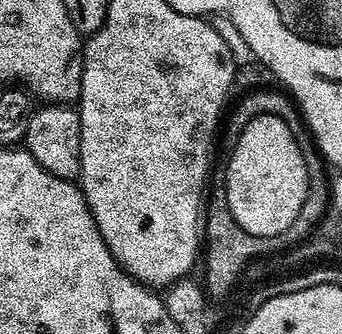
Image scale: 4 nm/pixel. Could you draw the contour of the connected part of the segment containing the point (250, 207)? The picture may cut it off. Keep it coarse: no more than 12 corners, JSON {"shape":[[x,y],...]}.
{"shape":[[253,117],[228,155],[233,221],[285,233],[309,193],[293,128]]}

